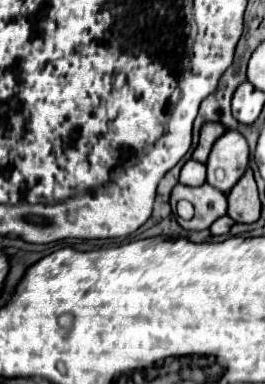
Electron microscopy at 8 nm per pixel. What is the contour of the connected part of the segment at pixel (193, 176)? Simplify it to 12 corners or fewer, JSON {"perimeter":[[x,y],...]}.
{"perimeter":[[194,159],[180,171],[180,183],[198,187],[206,183],[206,165]]}

